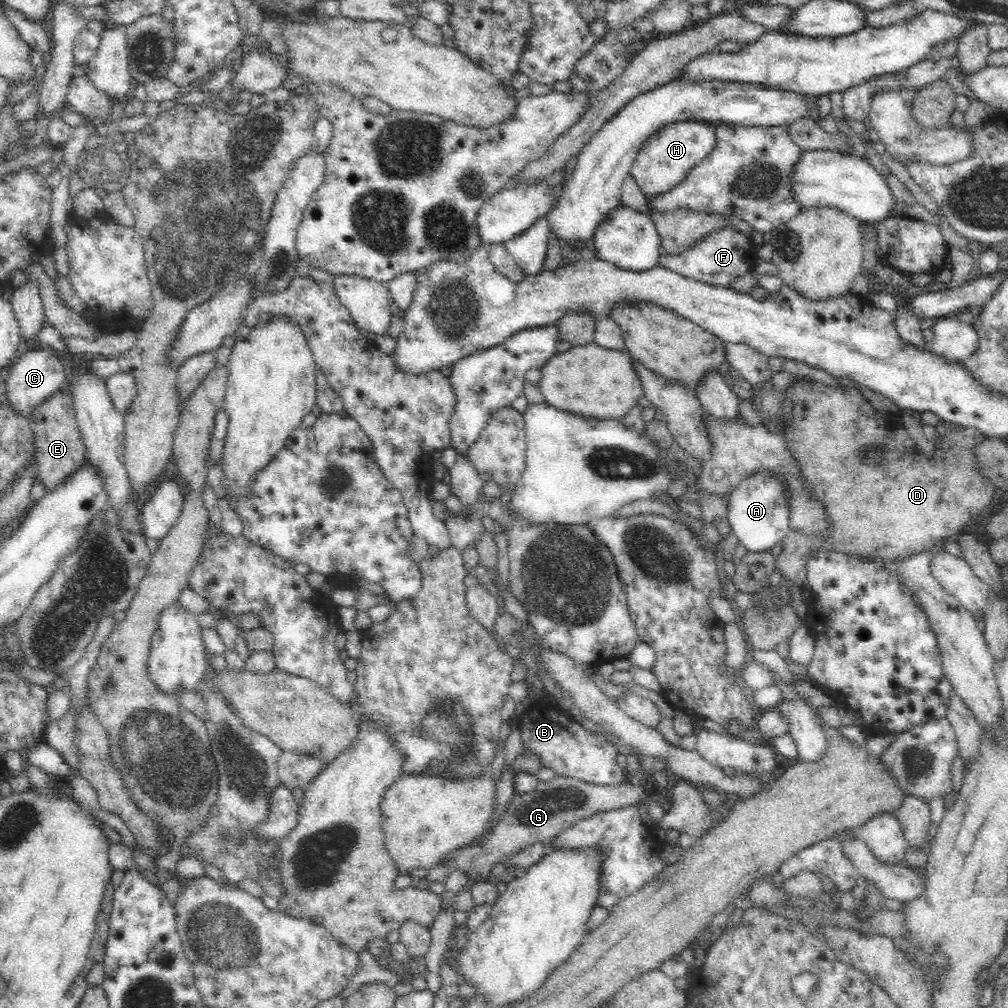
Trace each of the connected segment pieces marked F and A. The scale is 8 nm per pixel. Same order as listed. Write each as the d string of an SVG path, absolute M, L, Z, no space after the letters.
M724 225L696 239L690 246L677 253L660 252L658 266L680 274L682 277L714 286L730 287L734 278L745 276L755 267L758 247L752 238L740 233L733 226Z
M765 470L743 478L727 496L725 521L730 526L730 533L738 538L738 545L744 546L749 552L776 553L791 531L788 526L787 496L781 484L777 484Z

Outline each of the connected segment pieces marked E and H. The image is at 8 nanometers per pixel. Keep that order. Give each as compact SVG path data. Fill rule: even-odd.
M61 390L54 392L44 403L36 413L33 413L29 422L32 424L31 431L35 438L37 479L48 493L56 490L56 486L66 483L66 480L80 468L84 468L87 460L85 446L75 419L72 396Z
M693 121L674 122L648 136L634 158L630 176L634 177L646 200L662 199L663 195L684 182L694 166L712 152L714 144L714 126Z

